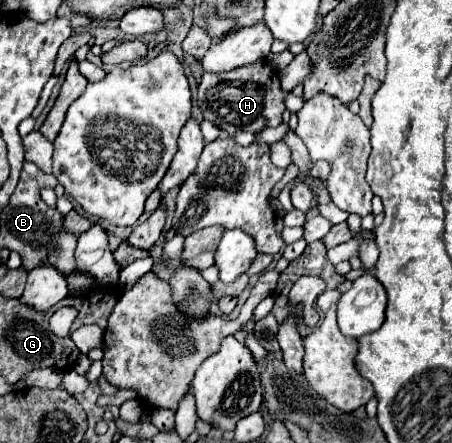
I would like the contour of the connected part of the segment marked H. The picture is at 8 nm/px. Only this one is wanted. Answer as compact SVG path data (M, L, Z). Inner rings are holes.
M256 60L228 72L204 72L198 86L198 104L204 118L218 124L228 134L234 134L236 130L256 132L266 126L282 124L286 96L288 92L282 90L278 72L266 60Z

